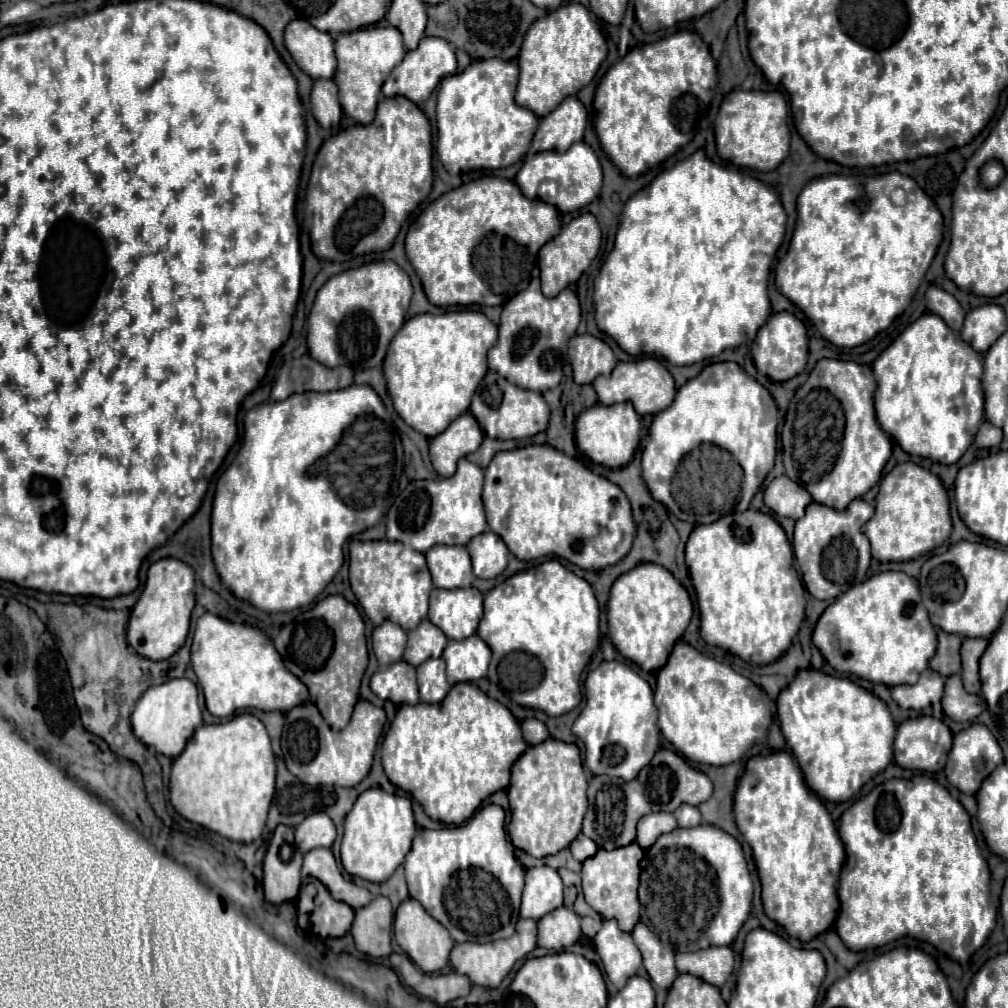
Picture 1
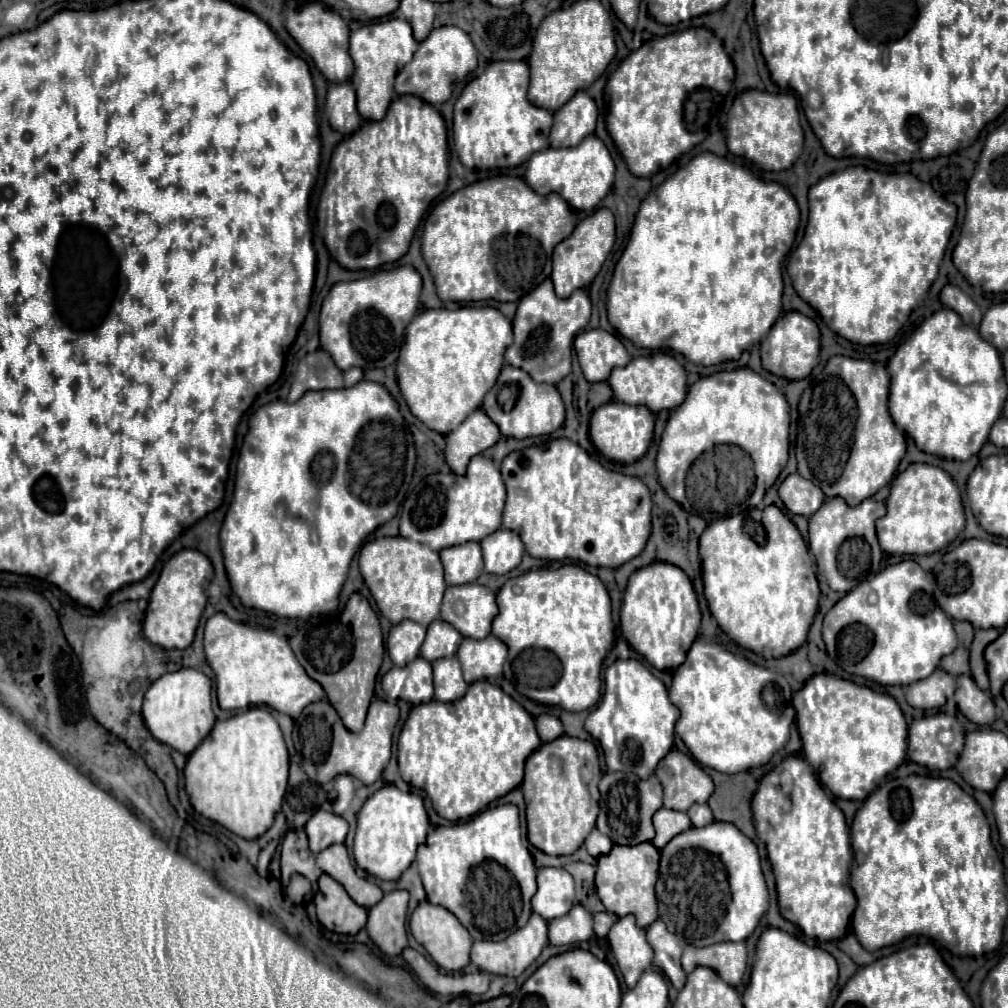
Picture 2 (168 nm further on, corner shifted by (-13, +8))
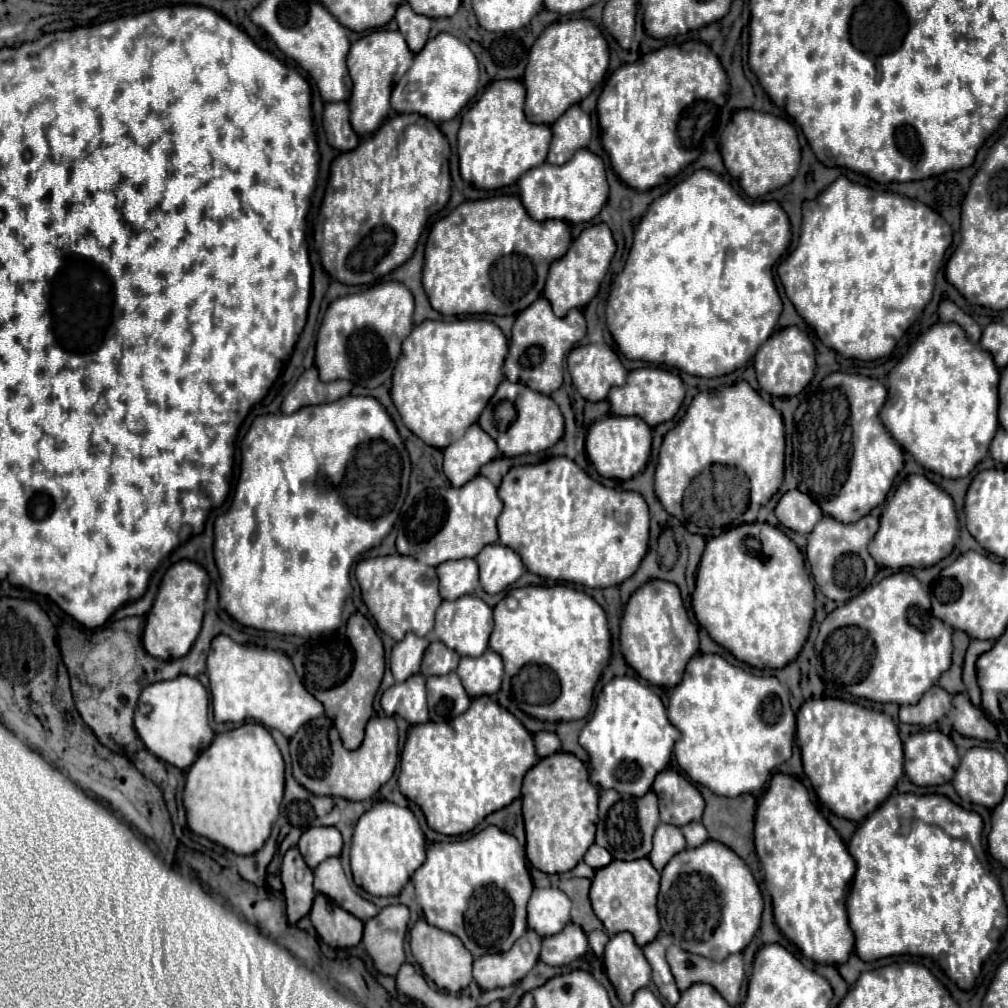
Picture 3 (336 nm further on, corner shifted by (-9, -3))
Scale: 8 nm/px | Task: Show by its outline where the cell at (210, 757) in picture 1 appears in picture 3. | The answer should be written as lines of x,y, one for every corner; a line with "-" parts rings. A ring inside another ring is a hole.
247,722
241,728
217,734
211,746
195,760
195,764
185,774
183,804
187,810
187,826
195,834
213,840
235,854
255,854
263,848
265,840
271,834
271,826
279,816
285,788
284,772
281,752
271,734
261,724

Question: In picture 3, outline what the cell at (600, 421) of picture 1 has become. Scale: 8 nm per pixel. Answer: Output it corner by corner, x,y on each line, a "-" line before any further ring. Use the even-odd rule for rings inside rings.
605,416
597,420
585,440
585,450
589,460
593,462
595,470
603,478
617,478
617,480
629,480
643,472
649,454
651,454
651,428
645,424
645,420
639,420
639,416

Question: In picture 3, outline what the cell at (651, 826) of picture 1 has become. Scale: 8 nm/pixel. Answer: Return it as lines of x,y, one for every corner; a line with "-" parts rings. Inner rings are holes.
659,824
659,828
655,830
655,836
653,836
653,850
649,854
649,860
661,872
665,868
667,860
671,860
671,856
675,856
675,852
683,852
683,848
687,848
687,846
685,846
681,828
675,828
671,824

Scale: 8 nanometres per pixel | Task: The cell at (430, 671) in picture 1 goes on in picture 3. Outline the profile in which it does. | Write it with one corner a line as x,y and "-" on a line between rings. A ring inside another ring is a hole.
449,672
447,676
429,676
427,700
431,722
449,722
455,716
463,714
471,704
471,698
467,696
455,672

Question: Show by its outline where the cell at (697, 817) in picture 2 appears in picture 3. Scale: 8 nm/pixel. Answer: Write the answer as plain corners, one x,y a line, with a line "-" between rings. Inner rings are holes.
691,822
691,824
683,826
681,830
687,840
687,848
697,848
699,844
703,844
707,840
707,830
701,822

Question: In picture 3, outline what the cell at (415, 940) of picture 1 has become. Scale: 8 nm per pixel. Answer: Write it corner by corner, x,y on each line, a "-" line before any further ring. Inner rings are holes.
423,918
415,922
415,926
411,928
411,954
417,960
417,964
423,968
425,976
431,978
437,988
447,990
451,994
457,994
459,990
467,988
471,982
471,966
473,966
473,956
471,952
467,952
467,948
463,948
461,940
457,936
451,936
449,932
443,932
435,926
429,926

